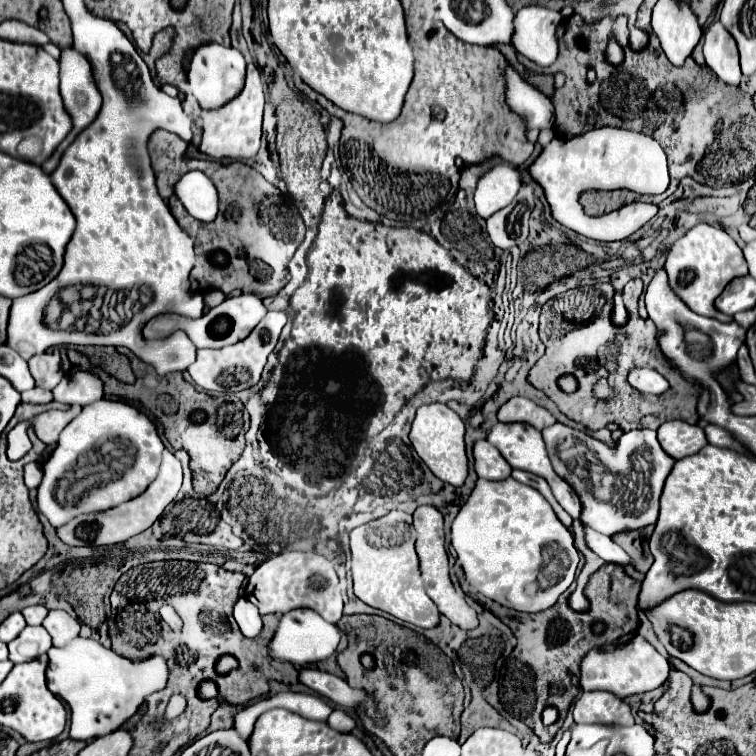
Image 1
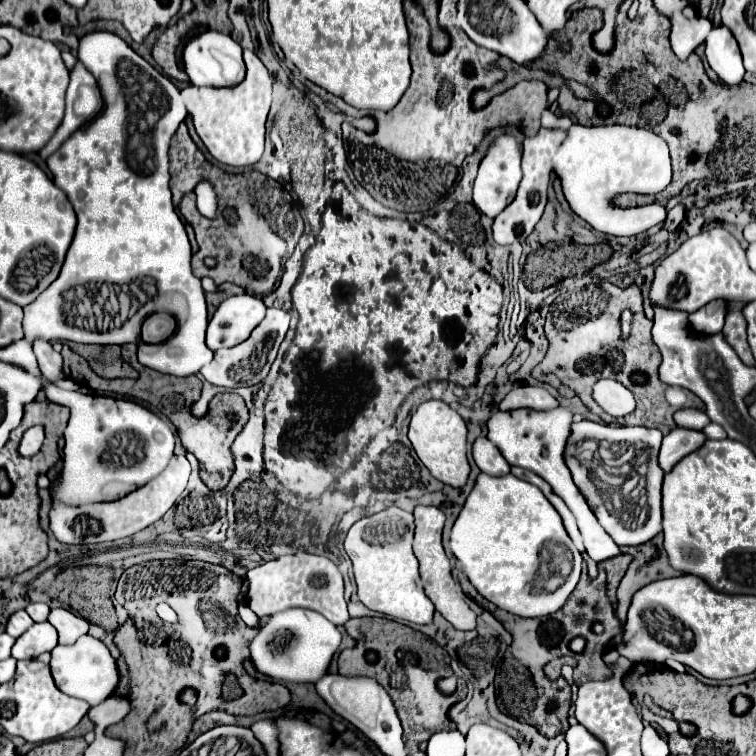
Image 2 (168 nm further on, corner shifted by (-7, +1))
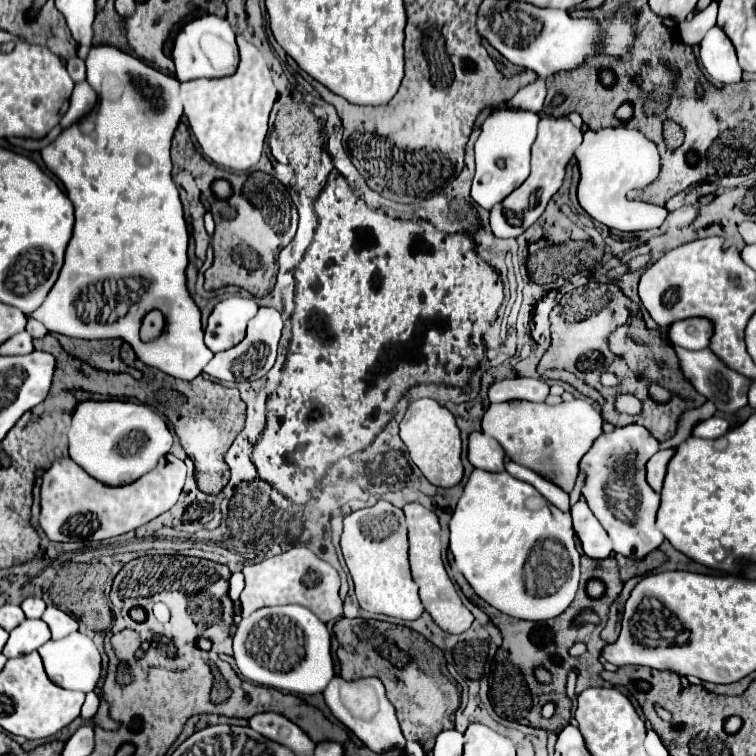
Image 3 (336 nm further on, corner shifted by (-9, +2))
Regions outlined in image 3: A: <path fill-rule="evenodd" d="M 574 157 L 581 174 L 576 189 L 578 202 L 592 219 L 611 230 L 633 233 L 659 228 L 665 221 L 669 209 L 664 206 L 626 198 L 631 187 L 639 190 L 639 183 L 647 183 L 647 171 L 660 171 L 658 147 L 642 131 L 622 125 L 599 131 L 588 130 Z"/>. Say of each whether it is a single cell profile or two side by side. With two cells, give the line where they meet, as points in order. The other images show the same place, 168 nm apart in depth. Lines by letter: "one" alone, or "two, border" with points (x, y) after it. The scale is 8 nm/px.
A: one

